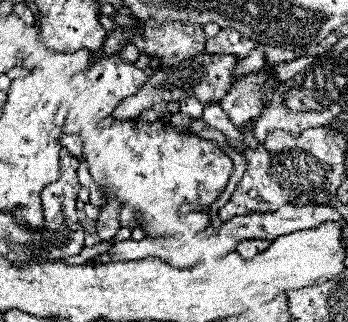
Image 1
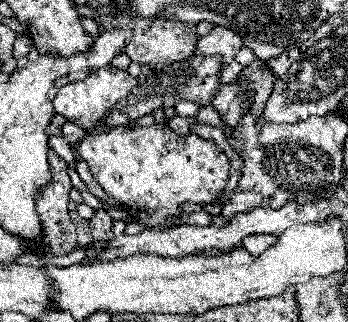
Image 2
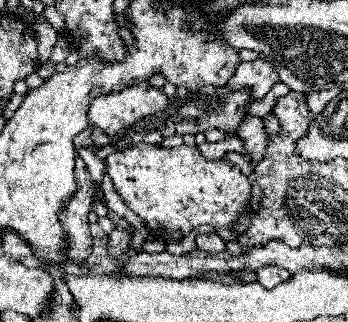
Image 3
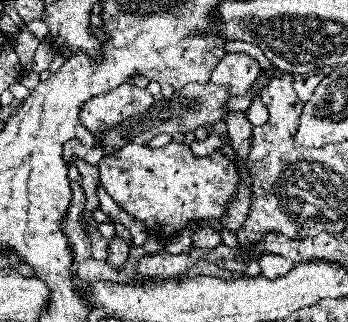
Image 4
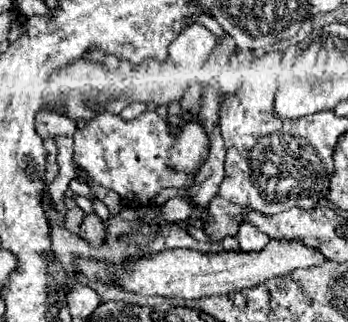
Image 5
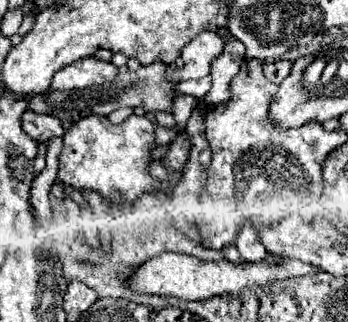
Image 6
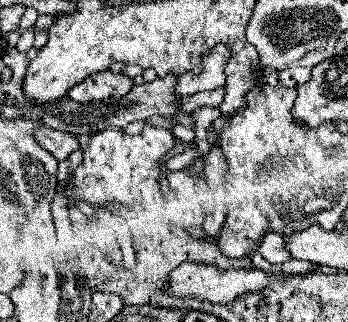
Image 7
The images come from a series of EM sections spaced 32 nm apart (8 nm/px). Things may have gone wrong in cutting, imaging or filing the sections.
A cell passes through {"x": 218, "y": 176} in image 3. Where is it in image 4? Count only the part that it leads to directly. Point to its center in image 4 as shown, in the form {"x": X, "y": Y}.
{"x": 167, "y": 188}

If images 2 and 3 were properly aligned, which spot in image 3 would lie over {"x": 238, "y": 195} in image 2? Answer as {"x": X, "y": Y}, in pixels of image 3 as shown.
{"x": 258, "y": 226}

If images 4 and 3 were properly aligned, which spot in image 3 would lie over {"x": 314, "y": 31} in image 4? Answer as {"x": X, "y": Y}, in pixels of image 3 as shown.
{"x": 332, "y": 46}

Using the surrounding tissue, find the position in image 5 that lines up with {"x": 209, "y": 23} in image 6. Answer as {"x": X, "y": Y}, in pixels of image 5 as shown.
{"x": 196, "y": 16}

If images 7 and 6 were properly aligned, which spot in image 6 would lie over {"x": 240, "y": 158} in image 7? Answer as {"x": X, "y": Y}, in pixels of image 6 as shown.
{"x": 220, "y": 149}

